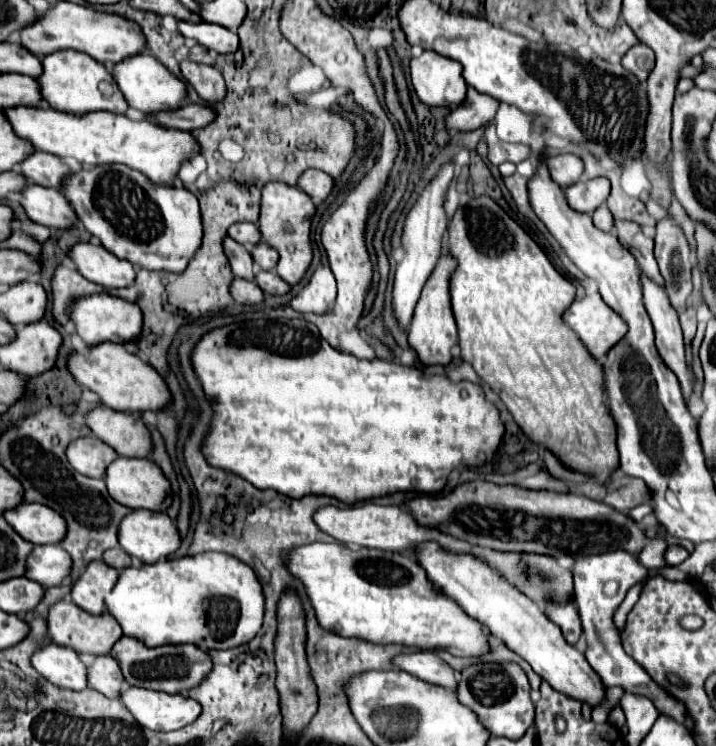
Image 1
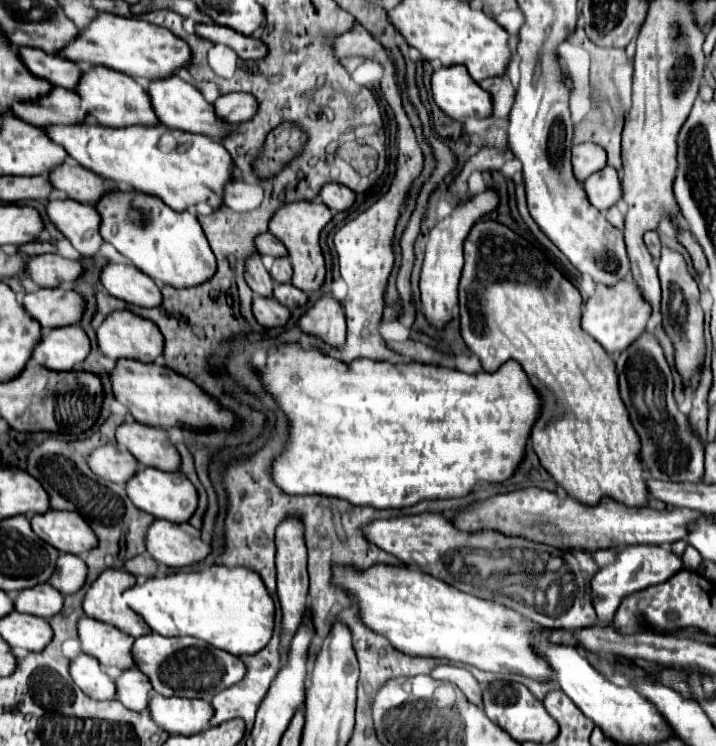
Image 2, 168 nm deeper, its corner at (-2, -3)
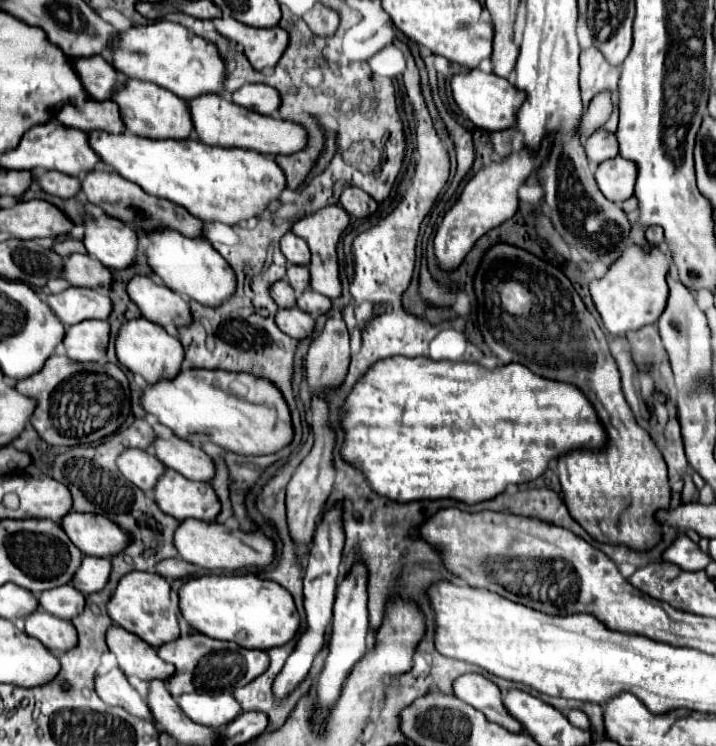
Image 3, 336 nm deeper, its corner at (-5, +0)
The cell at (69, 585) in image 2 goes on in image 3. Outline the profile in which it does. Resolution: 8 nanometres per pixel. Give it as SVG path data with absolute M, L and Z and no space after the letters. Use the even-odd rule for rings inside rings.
M84 557L84 563L80 565L76 579L72 579L72 585L84 595L100 593L110 579L110 571L112 571L112 563L108 559Z

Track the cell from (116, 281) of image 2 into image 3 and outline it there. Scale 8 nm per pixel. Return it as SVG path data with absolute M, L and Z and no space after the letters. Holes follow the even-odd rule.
M136 275L128 283L128 295L146 319L168 331L192 325L188 301L152 277Z

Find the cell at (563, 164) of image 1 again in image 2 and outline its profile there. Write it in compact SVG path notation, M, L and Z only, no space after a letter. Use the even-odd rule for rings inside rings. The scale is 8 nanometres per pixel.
M587 142L581 146L573 146L571 164L573 164L573 174L577 182L585 182L593 172L601 170L605 166L605 160L607 160L607 154L597 144Z

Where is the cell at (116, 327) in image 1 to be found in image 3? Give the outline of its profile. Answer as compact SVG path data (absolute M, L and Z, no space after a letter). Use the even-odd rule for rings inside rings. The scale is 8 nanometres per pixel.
M140 317L122 325L116 339L116 355L124 367L128 367L134 375L140 375L146 383L152 385L160 379L172 379L180 373L184 361L184 347L176 337L168 335L166 329L160 329L156 323Z

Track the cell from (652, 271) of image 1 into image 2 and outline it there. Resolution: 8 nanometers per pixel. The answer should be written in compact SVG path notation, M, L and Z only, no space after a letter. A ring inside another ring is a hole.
M645 232L645 236L643 236L643 240L645 240L645 246L647 246L647 250L649 250L649 254L653 256L653 258L659 258L659 250L661 250L661 242L659 242L659 236L657 236L657 232Z

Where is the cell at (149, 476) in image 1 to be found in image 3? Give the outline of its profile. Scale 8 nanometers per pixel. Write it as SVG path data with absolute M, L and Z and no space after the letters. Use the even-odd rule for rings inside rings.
M170 469L156 483L154 499L164 513L176 517L178 521L214 521L220 513L220 501L210 483L188 481Z

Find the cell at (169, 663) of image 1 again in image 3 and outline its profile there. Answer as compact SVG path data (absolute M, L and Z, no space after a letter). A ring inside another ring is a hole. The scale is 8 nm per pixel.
M202 633L182 635L176 641L164 643L162 647L158 647L158 655L160 659L176 667L176 675L168 683L168 691L174 697L180 697L184 693L216 693L216 695L226 693L236 687L236 679L238 679L238 689L240 689L246 683L254 681L258 675L262 675L270 665L268 651L260 651L260 649L250 651L240 645L236 649L236 643L232 641L218 641Z

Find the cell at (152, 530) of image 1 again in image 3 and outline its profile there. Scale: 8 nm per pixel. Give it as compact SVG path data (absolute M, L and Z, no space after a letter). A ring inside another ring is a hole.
M198 519L182 521L182 525L176 529L174 543L184 561L194 563L200 569L210 569L210 571L214 571L214 569L238 571L238 569L246 569L246 567L266 569L268 565L272 565L272 561L276 557L274 541L268 539L260 531L254 531L254 533L240 531L240 529L232 531L232 529L224 527L222 523L206 523L206 521L198 521Z

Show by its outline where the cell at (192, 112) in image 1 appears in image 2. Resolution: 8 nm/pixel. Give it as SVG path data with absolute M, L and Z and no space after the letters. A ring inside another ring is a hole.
M225 94L225 96L219 96L215 102L213 102L213 108L215 108L215 116L225 122L229 128L249 120L255 110L257 110L257 104L255 104L255 98L249 98L249 94Z

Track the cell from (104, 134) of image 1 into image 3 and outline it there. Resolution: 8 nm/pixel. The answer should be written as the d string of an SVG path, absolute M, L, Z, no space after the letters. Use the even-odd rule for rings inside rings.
M92 131L90 133L90 145L92 149L102 157L106 165L110 165L116 173L126 177L132 183L138 183L144 191L168 199L172 203L180 203L186 207L192 215L204 221L220 221L226 225L238 225L242 221L248 221L250 217L260 217L272 201L280 197L280 193L286 189L286 175L276 163L274 157L248 151L248 149L226 149L226 147L212 147L204 145L198 139L186 139L186 141L154 141L144 139L132 133L104 133L104 131Z

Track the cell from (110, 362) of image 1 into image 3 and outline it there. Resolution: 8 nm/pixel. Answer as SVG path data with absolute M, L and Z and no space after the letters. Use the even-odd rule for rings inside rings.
M184 369L172 381L164 379L156 385L146 385L142 391L142 407L156 415L158 421L170 427L180 439L202 443L204 435L210 435L214 445L238 455L272 455L288 447L294 439L292 415L284 395L272 381L252 373L234 373L224 369Z

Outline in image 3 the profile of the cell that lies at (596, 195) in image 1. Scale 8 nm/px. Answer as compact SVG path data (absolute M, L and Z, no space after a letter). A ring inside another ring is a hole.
M618 155L614 159L604 161L598 167L596 181L606 199L612 199L614 203L622 203L634 193L636 175L638 175L636 163Z

